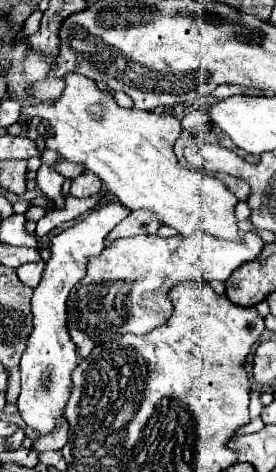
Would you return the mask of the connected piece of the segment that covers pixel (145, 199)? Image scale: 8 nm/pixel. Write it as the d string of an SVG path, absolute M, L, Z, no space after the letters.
M67 74L65 84L63 96L57 102L25 108L27 114L55 128L55 136L45 144L49 150L59 152L71 162L83 162L129 210L147 208L159 214L165 226L175 228L183 236L205 230L215 238L239 242L241 234L235 218L239 200L235 194L221 180L179 166L173 144L183 128L175 116L121 108L109 92L101 92L93 80L79 74Z

